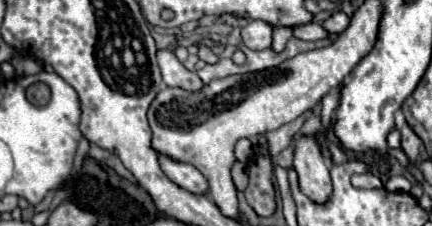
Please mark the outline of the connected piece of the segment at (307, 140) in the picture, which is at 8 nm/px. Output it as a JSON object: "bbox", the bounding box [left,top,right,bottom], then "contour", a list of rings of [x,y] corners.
{"bbox":[293,135,331,203],"contour":[[[301,135],[295,141],[293,169],[299,175],[301,191],[317,203],[325,203],[331,195],[331,177],[327,161],[317,143],[317,135]]]}

